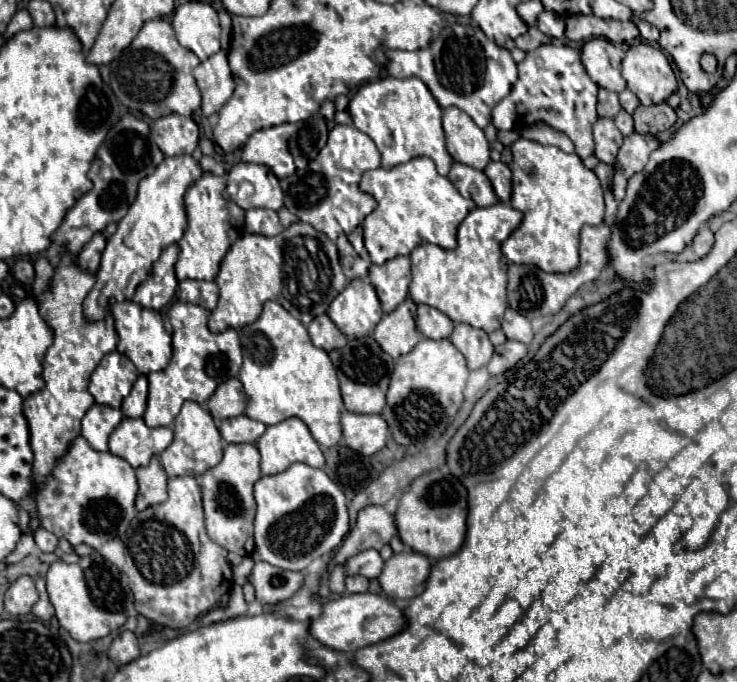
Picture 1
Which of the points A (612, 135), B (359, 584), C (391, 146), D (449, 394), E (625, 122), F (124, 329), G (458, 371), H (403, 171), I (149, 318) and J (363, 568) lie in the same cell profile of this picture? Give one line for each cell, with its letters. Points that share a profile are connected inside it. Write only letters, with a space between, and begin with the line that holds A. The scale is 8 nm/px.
A
B
C
D G
E
F I
H
J

